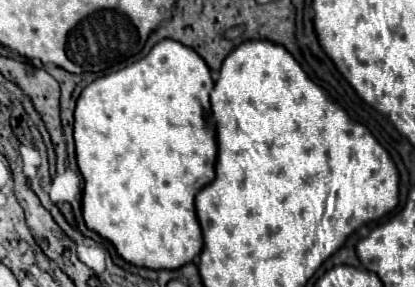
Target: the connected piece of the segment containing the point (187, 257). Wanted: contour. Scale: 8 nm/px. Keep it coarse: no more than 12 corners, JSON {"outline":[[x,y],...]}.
{"outline":[[167,38],[77,100],[85,224],[135,266],[203,250],[213,78]]}

